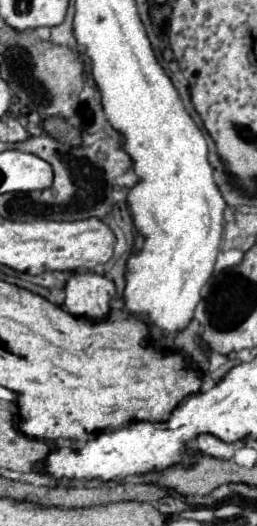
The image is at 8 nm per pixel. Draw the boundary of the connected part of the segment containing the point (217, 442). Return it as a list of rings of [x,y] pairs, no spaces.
[[[200,434],[196,438],[196,446],[202,454],[208,454],[208,456],[214,456],[214,458],[220,458],[220,460],[230,460],[232,454],[236,452],[236,442],[234,444],[228,444],[212,434]]]

